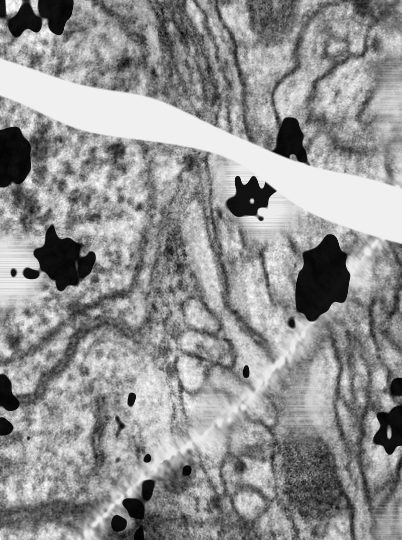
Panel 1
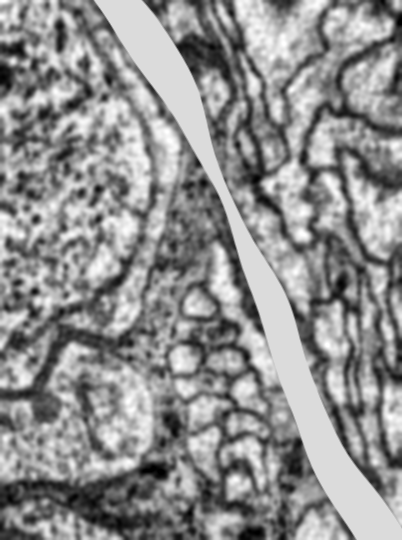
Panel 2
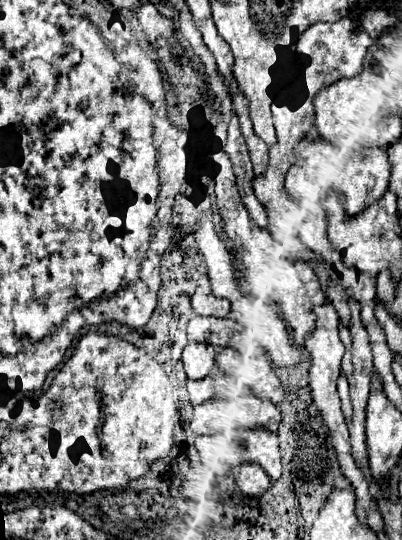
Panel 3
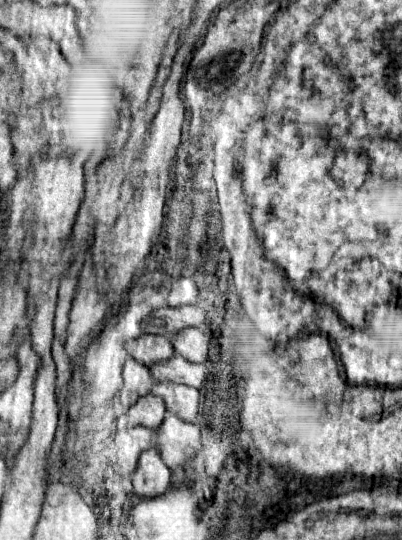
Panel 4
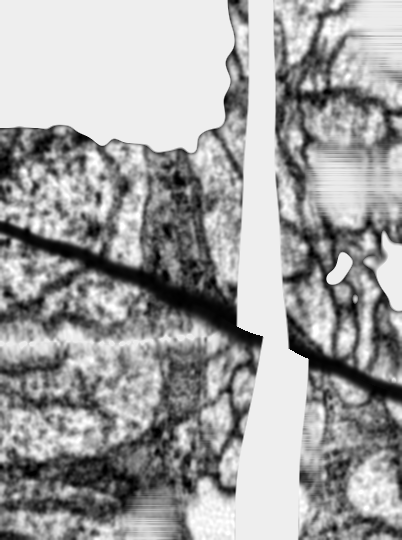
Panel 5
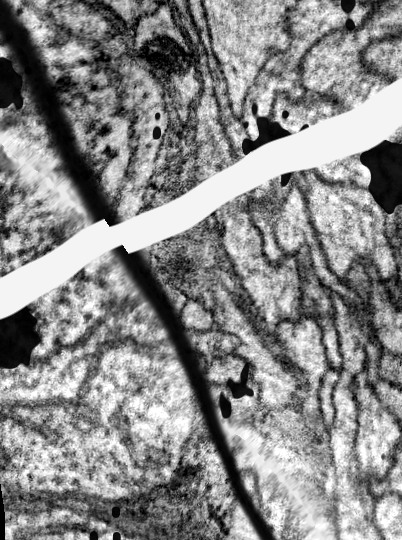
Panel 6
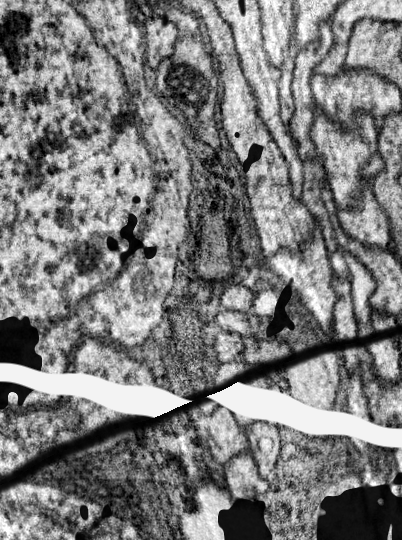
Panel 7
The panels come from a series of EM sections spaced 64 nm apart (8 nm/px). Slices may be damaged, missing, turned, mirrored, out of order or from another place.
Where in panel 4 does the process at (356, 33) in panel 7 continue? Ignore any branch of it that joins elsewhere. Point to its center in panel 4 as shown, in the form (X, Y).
(39, 71)

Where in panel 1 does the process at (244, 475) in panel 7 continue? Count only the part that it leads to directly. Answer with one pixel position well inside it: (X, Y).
(249, 504)

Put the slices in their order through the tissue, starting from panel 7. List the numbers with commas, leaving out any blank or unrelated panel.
7, 5, 4, 6, 2, 3, 1

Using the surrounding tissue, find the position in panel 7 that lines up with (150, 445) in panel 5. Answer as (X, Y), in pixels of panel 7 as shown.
(134, 454)

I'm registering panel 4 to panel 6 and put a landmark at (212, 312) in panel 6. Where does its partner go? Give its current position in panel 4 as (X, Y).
(169, 290)

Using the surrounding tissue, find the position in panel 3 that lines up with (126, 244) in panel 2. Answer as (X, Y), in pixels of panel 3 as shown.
(137, 244)

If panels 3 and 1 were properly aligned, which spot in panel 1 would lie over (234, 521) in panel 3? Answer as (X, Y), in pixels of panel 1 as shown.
(230, 539)

